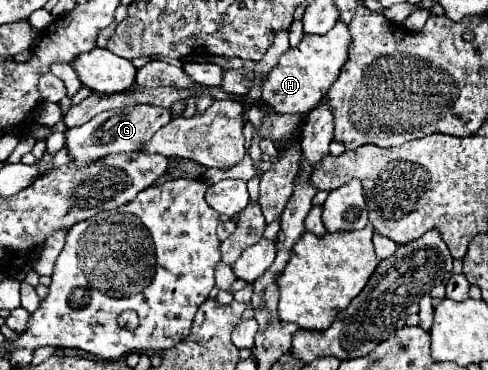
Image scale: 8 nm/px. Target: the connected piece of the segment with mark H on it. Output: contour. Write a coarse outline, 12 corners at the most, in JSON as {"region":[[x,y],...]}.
{"region":[[348,23],[304,35],[262,81],[262,101],[306,115],[348,59]]}

